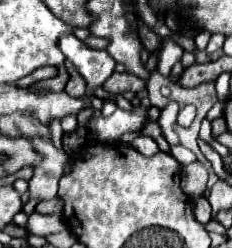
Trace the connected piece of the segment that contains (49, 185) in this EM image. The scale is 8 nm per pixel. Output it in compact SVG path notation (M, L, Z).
M37 137L33 139L33 147L37 153L41 153L41 163L33 167L33 177L29 179L29 197L37 201L55 199L57 181L63 175L63 167L69 161L69 155Z

